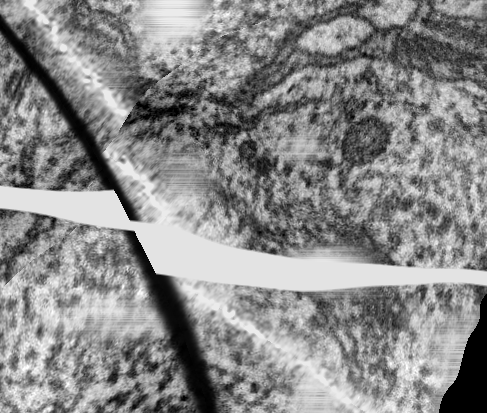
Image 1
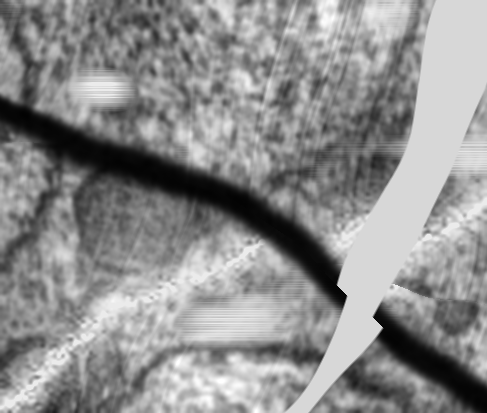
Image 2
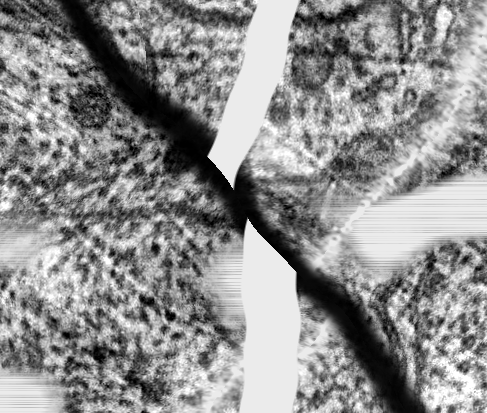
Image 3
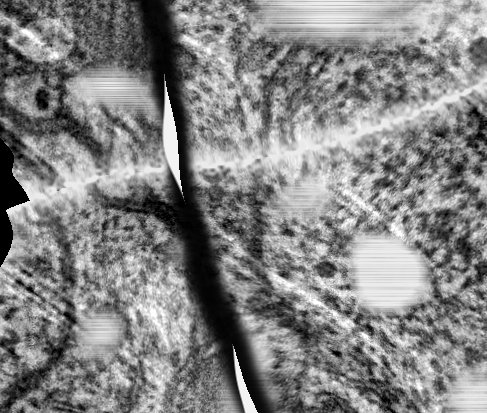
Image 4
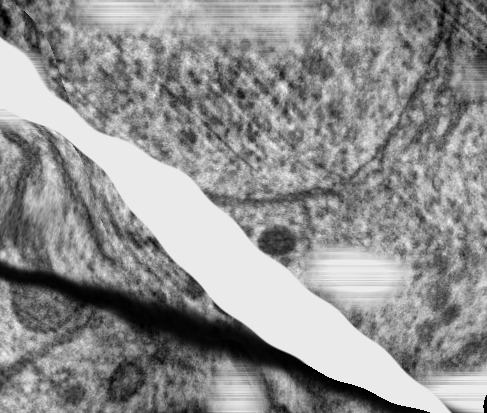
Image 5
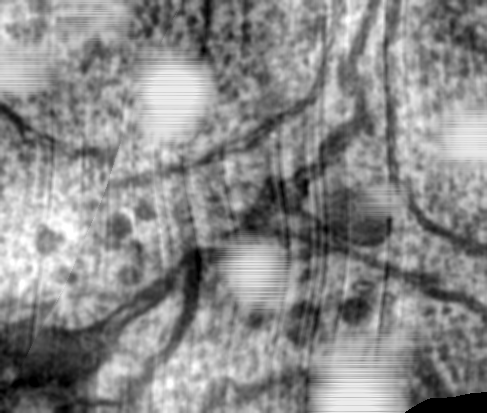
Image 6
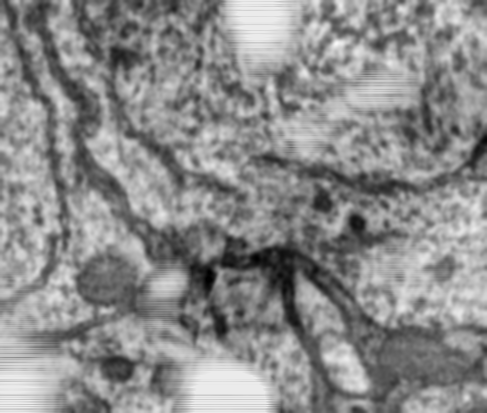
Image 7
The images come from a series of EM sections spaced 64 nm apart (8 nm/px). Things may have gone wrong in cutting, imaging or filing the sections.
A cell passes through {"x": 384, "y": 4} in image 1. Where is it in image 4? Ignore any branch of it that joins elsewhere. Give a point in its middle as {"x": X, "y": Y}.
{"x": 80, "y": 99}

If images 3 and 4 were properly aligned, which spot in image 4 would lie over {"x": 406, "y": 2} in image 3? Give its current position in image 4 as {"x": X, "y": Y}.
{"x": 44, "y": 403}

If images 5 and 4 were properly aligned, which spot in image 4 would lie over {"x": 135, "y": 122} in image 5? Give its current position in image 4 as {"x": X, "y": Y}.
{"x": 341, "y": 310}

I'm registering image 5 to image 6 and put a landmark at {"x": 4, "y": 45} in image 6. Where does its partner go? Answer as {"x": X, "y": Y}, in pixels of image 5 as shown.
{"x": 383, "y": 68}

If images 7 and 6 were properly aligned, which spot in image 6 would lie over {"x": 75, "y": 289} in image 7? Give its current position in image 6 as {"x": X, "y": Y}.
{"x": 391, "y": 230}

